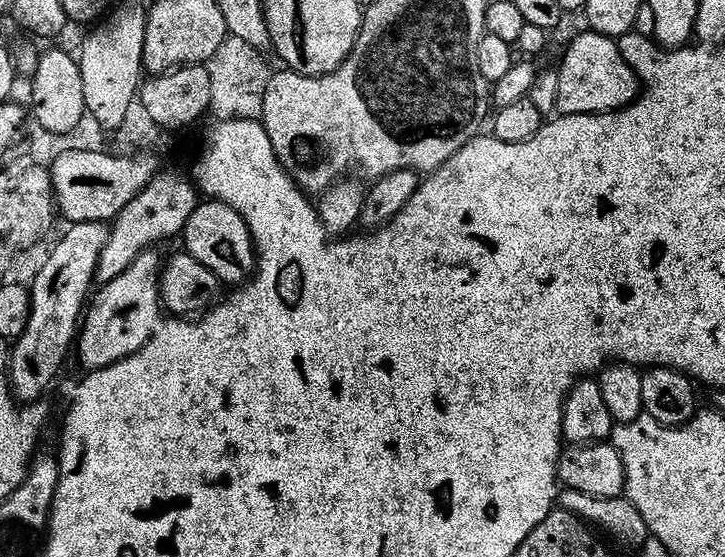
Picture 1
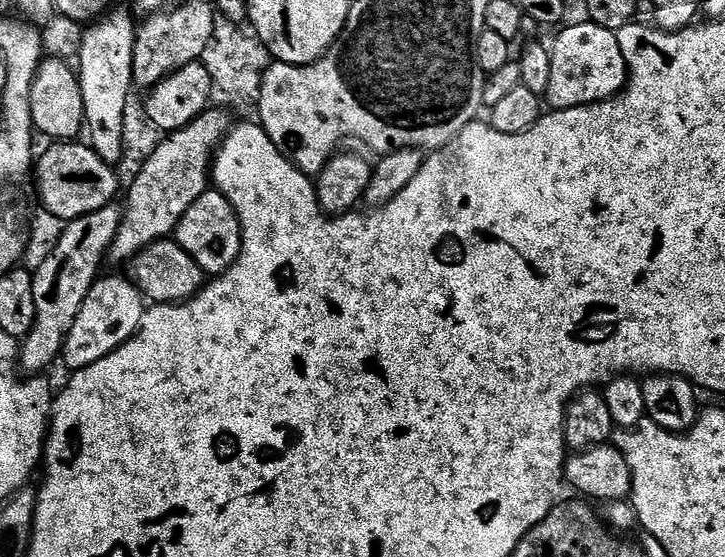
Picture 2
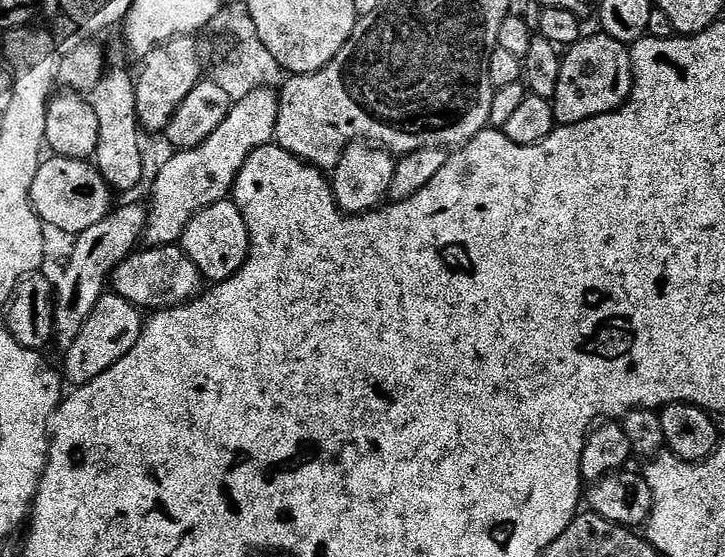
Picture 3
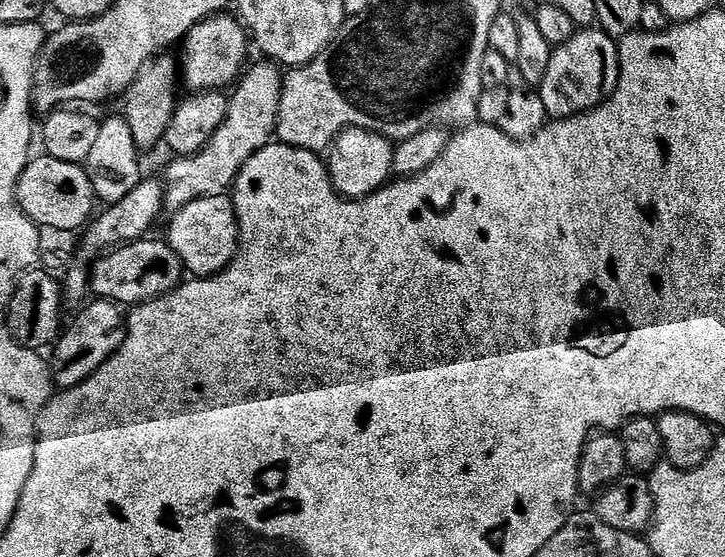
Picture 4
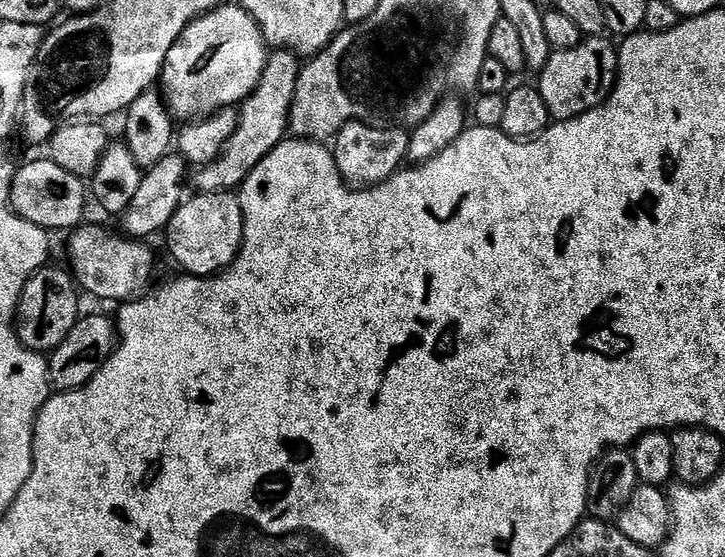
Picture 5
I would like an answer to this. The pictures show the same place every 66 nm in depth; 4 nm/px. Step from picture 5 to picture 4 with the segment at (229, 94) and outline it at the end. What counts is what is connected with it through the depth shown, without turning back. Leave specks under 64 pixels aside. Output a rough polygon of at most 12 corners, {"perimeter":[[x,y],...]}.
{"perimeter":[[229,14],[192,27],[180,76],[192,92],[227,89],[250,36]]}

